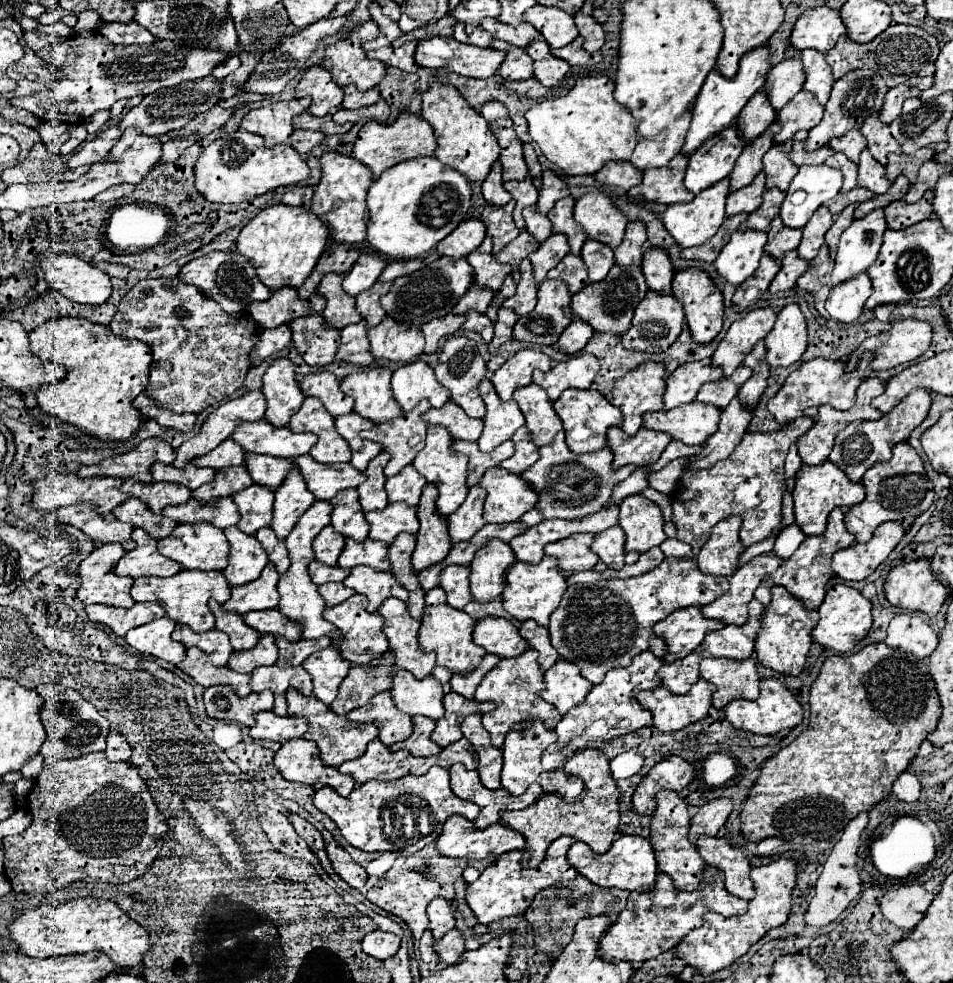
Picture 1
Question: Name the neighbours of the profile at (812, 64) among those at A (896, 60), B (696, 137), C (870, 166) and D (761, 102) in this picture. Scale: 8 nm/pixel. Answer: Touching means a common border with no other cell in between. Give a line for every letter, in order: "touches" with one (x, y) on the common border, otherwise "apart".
A: touches (829, 66)
B: apart
C: apart
D: apart

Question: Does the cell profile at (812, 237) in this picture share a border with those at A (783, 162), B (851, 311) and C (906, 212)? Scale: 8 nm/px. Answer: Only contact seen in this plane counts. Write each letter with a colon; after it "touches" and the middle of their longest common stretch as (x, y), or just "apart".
A: apart
B: apart
C: apart

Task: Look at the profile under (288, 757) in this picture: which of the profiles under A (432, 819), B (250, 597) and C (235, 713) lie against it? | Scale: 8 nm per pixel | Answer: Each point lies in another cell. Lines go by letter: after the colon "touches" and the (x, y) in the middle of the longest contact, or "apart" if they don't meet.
A: touches (335, 790)
B: apart
C: apart

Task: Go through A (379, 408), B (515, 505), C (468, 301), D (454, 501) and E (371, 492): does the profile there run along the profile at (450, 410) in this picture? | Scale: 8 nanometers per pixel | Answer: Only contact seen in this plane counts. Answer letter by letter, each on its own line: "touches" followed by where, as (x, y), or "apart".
A: apart
B: apart
C: apart
D: touches (442, 429)
E: apart

